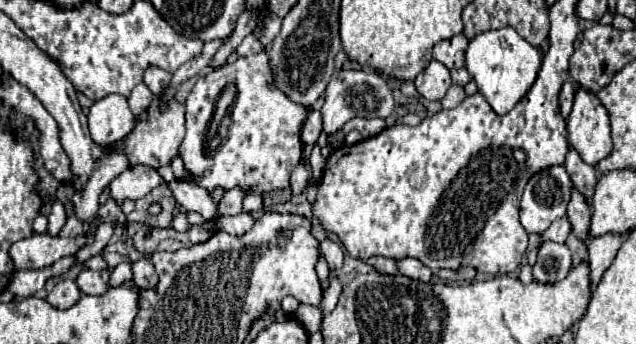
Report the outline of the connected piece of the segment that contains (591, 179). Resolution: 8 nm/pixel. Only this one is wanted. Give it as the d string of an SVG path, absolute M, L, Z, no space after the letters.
M569 148L569 154L567 154L567 160L563 164L573 180L573 186L587 198L587 204L591 204L593 200L593 192L595 192L595 186L597 186L597 176L595 176L595 168L585 164L579 154Z

